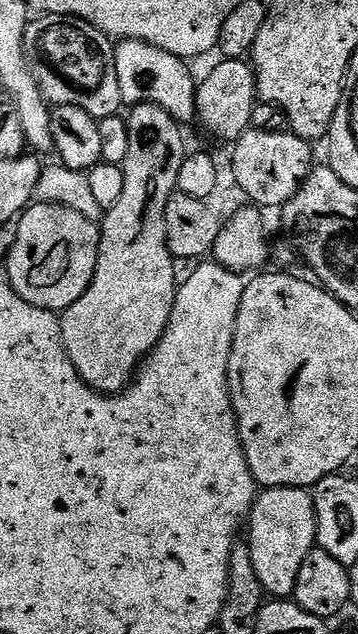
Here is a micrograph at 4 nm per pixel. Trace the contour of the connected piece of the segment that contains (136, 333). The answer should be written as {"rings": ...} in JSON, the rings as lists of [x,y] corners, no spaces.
{"rings":[[[134,105],[131,106],[129,113],[132,114],[127,114],[126,120],[128,130],[130,131],[130,144],[128,145],[128,150],[126,150],[126,159],[122,166],[126,175],[126,184],[122,195],[118,199],[118,203],[115,207],[105,212],[102,218],[102,224],[99,226],[100,246],[98,247],[98,263],[94,267],[94,279],[90,283],[90,287],[82,295],[82,299],[78,299],[78,303],[74,303],[70,308],[63,310],[59,314],[60,343],[64,346],[64,350],[74,367],[74,371],[78,371],[80,378],[93,391],[96,393],[107,393],[109,395],[122,393],[132,384],[136,370],[152,354],[152,349],[162,339],[162,335],[166,331],[166,323],[170,323],[170,311],[174,307],[174,299],[176,298],[176,290],[178,288],[178,276],[176,277],[177,262],[174,260],[170,247],[166,243],[164,220],[166,219],[166,203],[170,203],[173,193],[177,192],[178,171],[182,171],[182,163],[186,156],[186,150],[184,150],[184,133],[180,130],[183,128],[181,122],[175,121],[170,115],[166,115],[166,111],[162,111],[162,107]]]}

